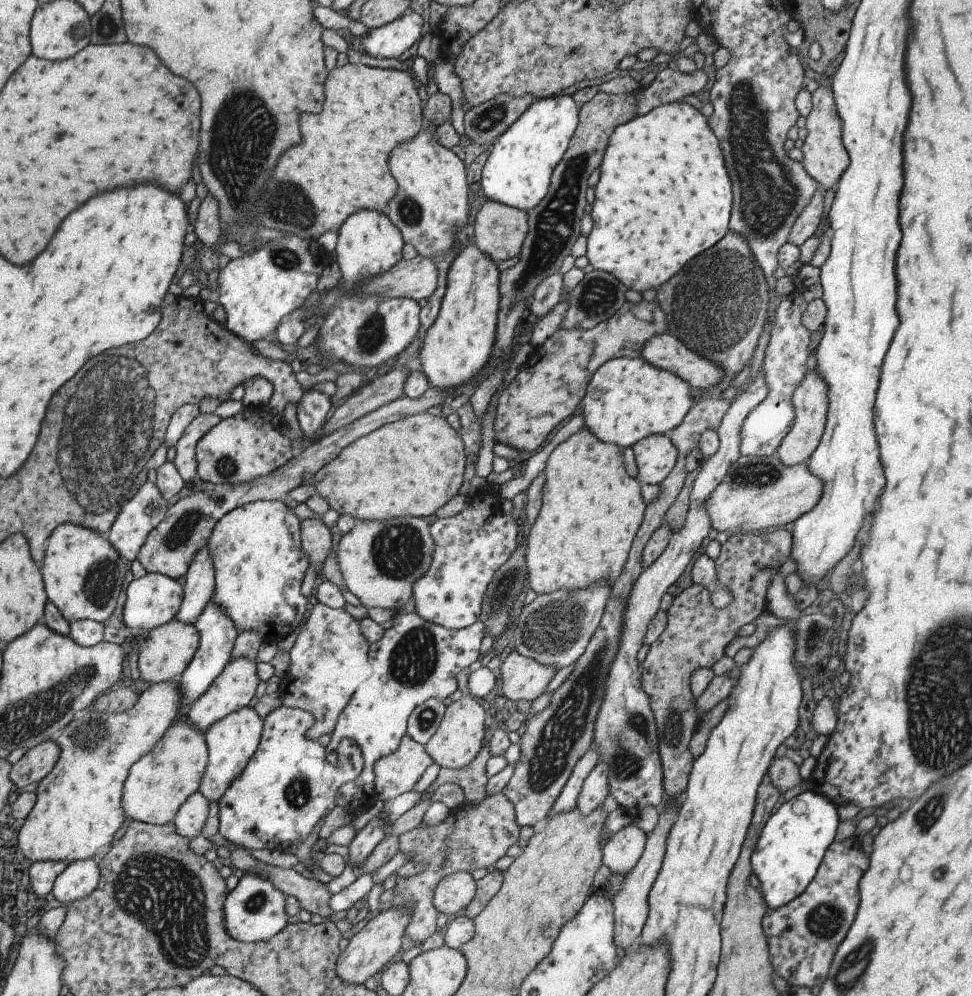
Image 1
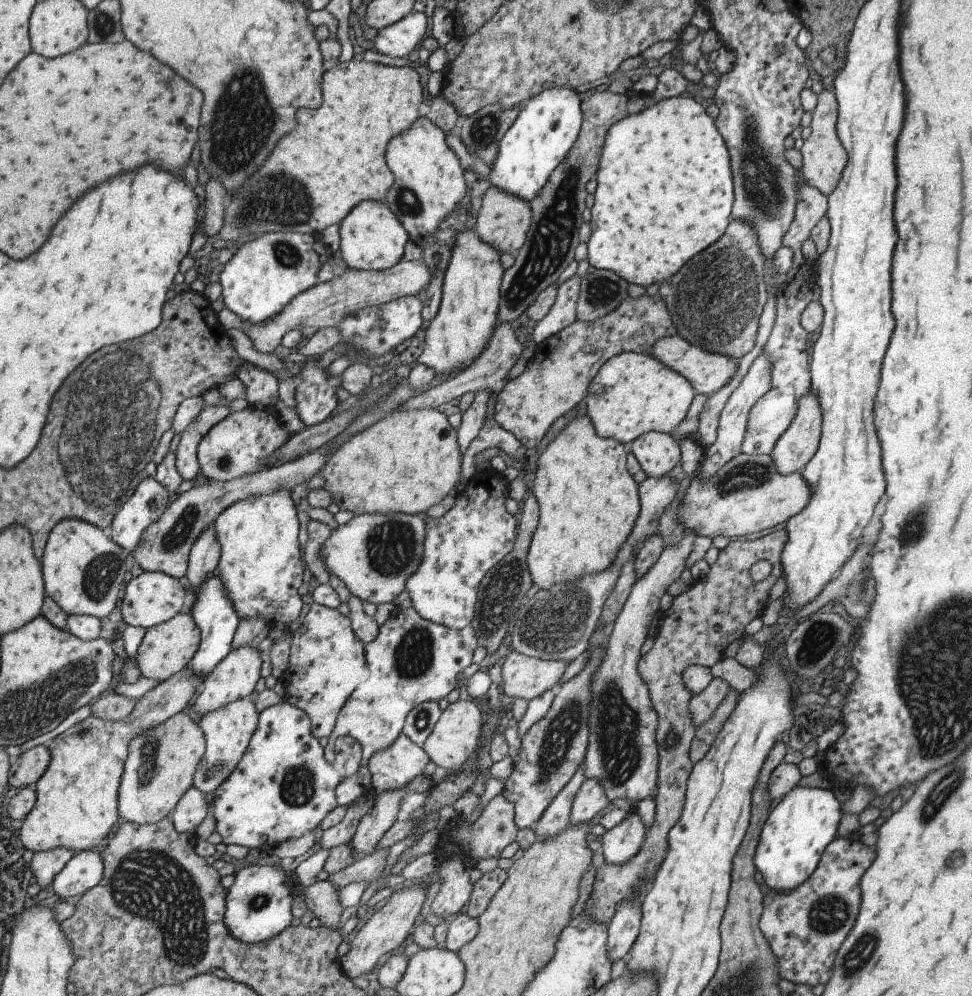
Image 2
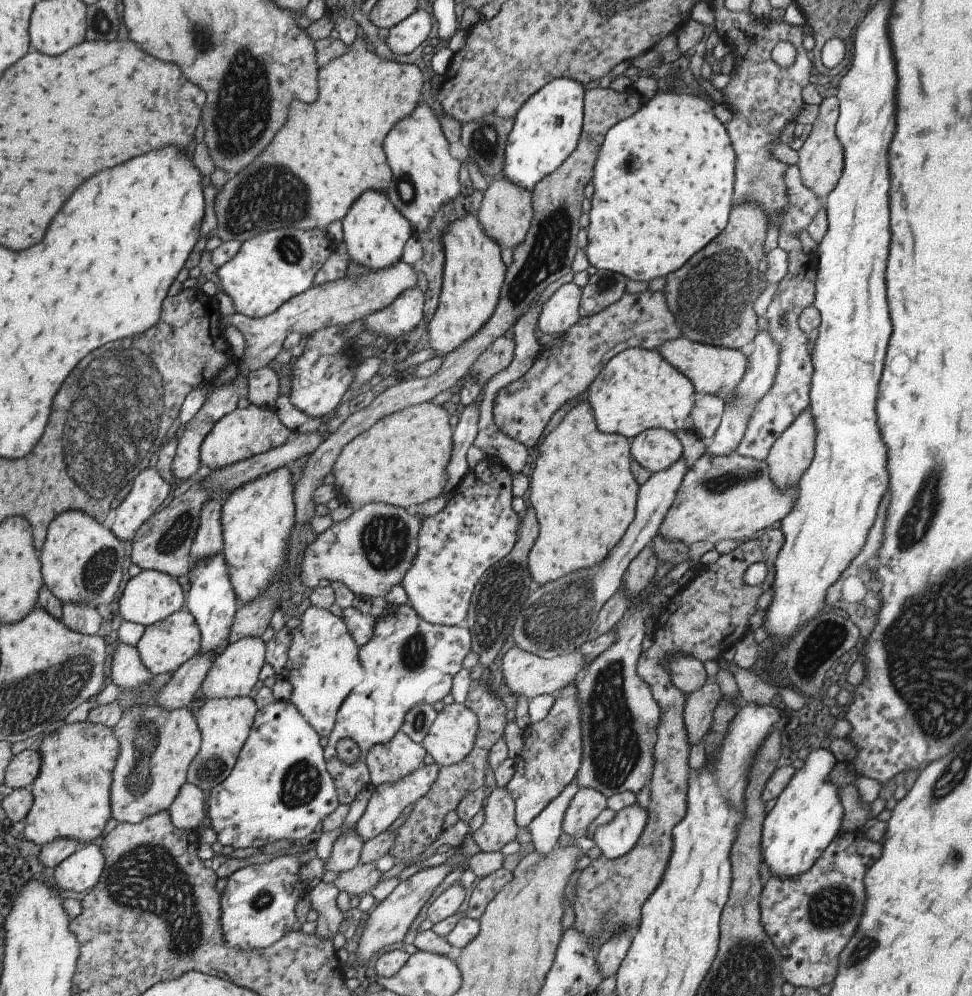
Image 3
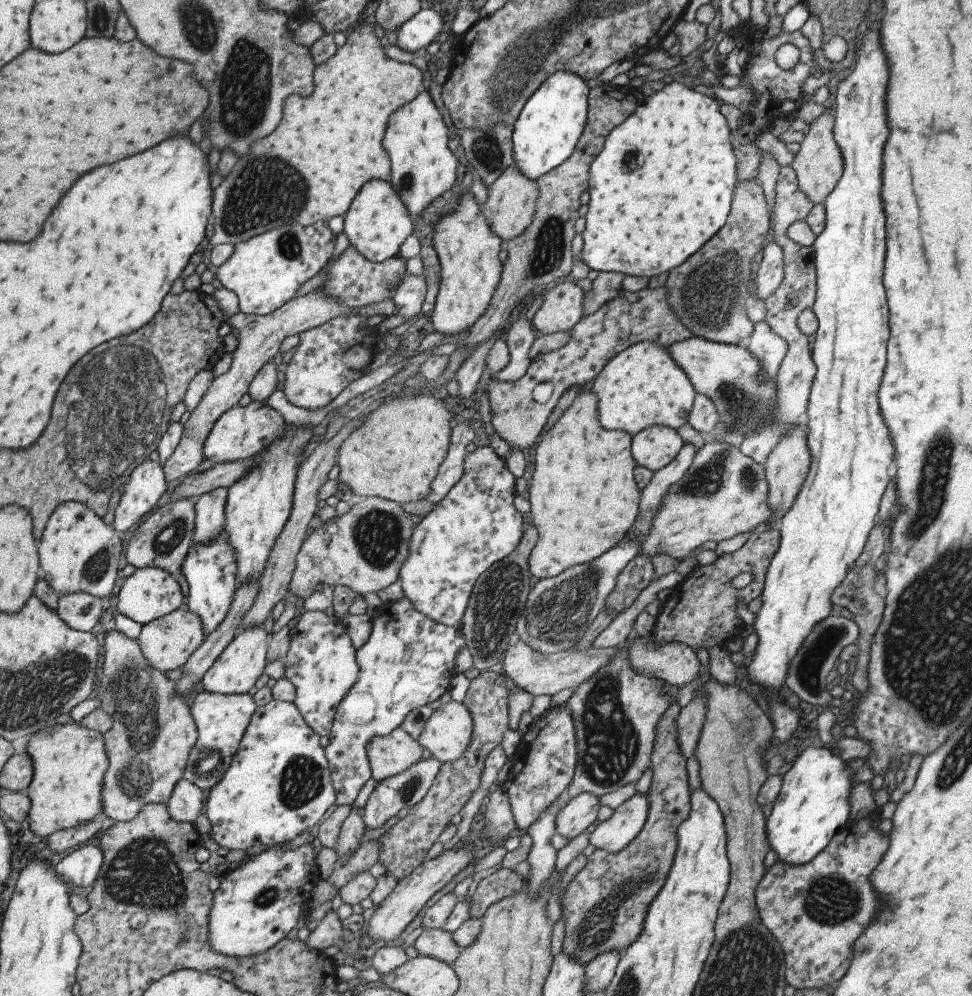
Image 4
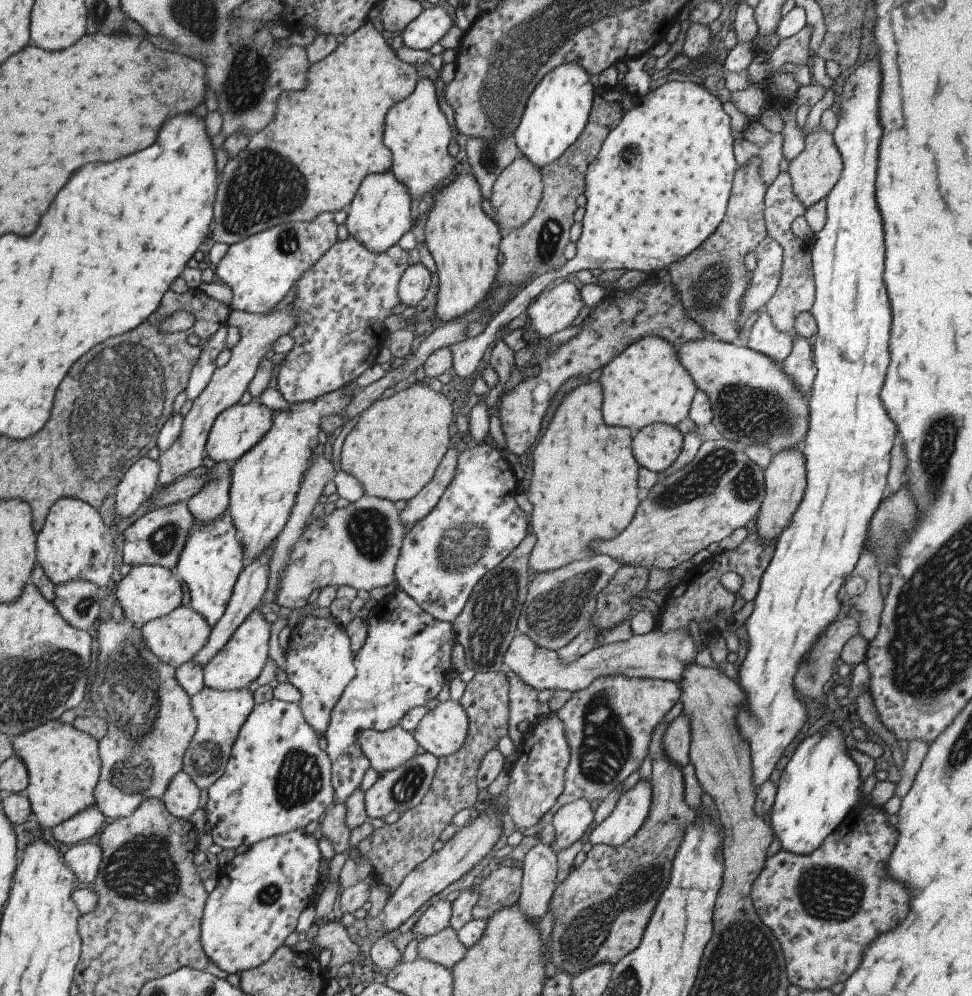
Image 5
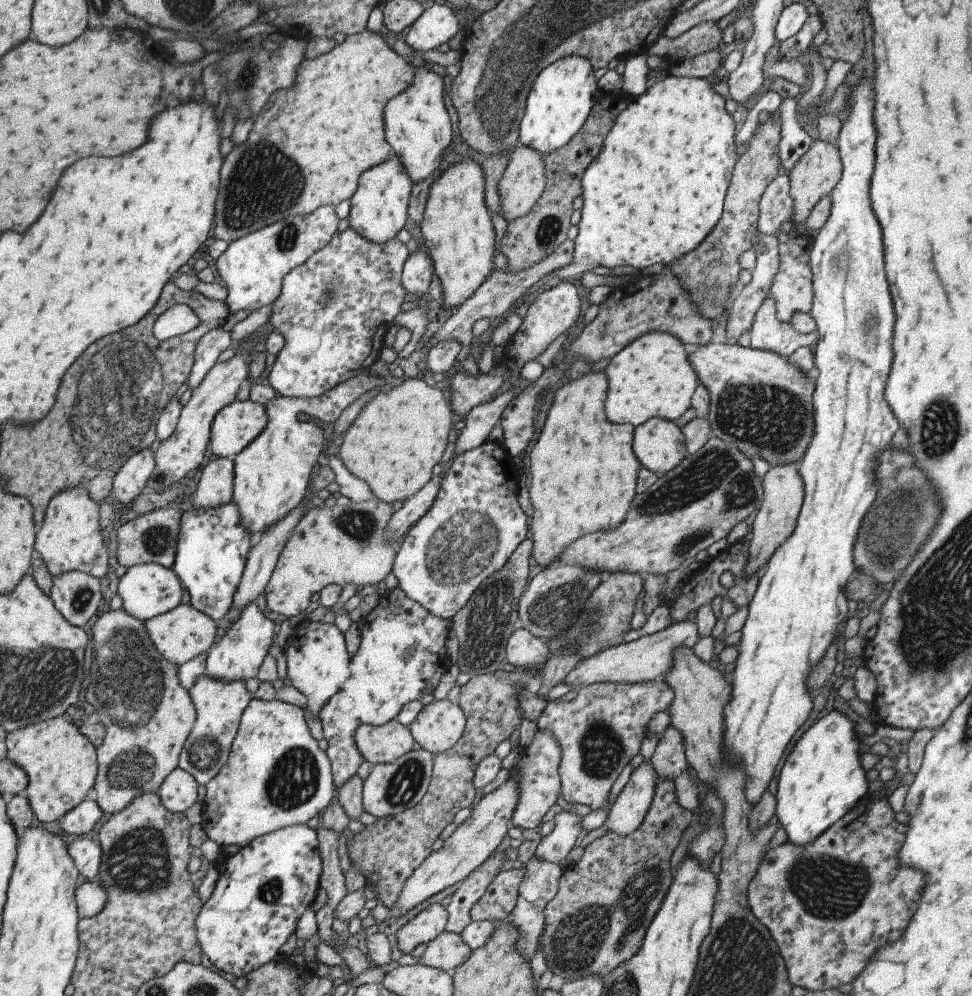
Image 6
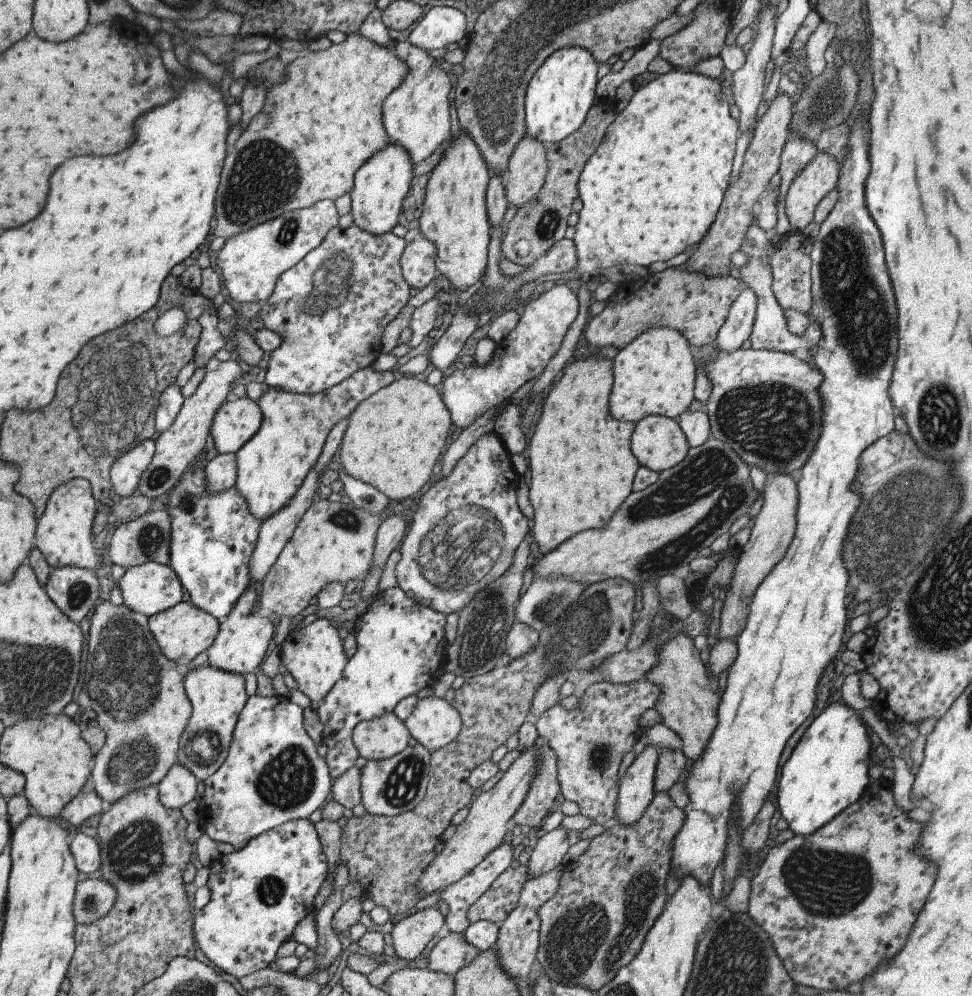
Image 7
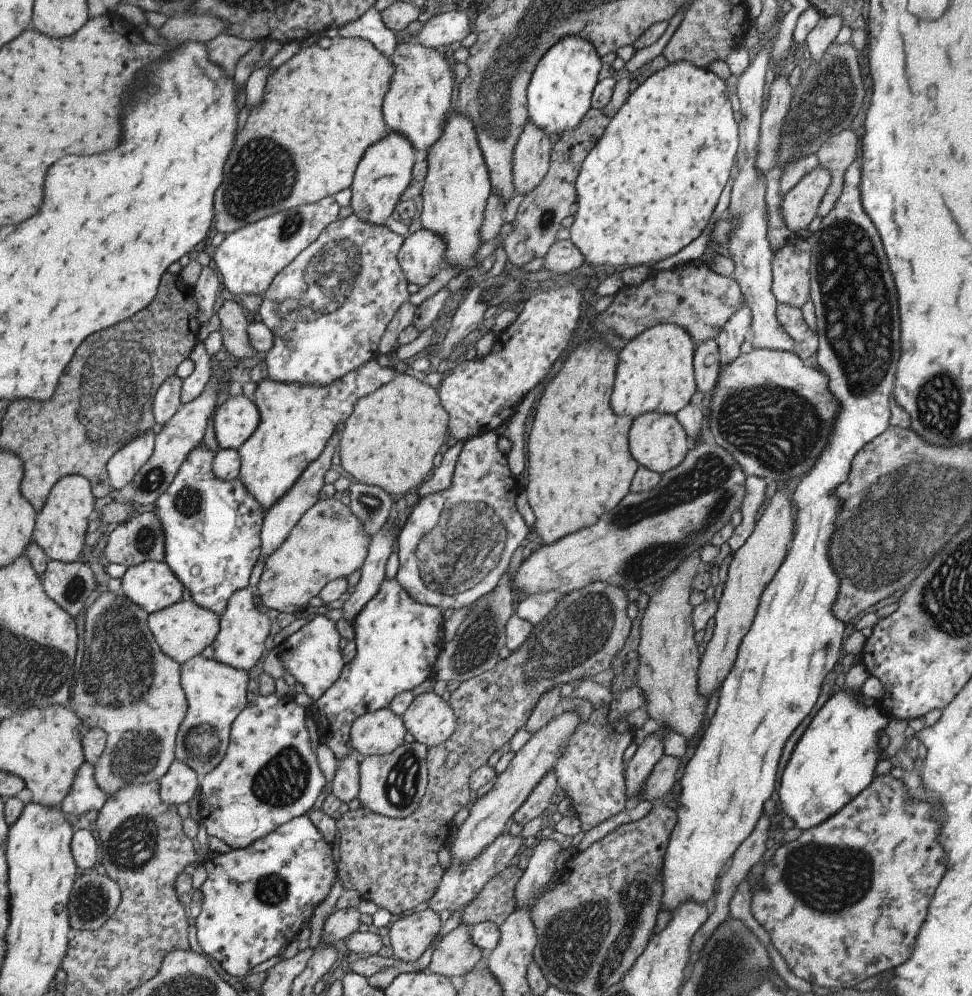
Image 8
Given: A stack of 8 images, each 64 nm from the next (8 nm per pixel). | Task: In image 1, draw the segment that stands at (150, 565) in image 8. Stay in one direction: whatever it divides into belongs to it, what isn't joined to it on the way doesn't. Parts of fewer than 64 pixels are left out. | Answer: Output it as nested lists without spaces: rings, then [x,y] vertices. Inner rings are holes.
[[[146,573],[132,580],[126,590],[122,620],[132,631],[147,632],[170,622],[178,614],[183,601],[183,586],[178,579],[160,573]]]

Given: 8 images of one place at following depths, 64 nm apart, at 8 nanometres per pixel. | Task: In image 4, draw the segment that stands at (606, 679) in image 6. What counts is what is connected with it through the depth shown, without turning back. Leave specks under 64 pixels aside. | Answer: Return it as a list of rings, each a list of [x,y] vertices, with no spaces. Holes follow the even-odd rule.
[[[636,636],[628,648],[628,662],[634,672],[659,677],[671,686],[682,688],[699,677],[701,663],[696,651],[680,642],[656,646],[652,638]],[[519,639],[516,644],[514,643],[508,648],[501,665],[505,672],[504,675],[510,678],[520,690],[526,690],[532,696],[552,696],[561,690],[575,690],[578,686],[582,686],[582,682],[586,682],[592,674],[596,674],[596,670],[604,668],[616,652],[618,652],[618,646],[614,648],[591,648],[584,651],[572,650],[544,656],[544,654],[532,650],[530,646],[526,646],[526,642]]]

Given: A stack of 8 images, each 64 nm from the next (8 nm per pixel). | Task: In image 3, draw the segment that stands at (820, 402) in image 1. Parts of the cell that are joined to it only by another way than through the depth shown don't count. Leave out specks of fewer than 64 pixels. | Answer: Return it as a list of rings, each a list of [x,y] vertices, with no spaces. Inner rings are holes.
[[[810,408],[778,436],[768,457],[768,472],[772,482],[780,486],[797,486],[802,474],[808,470],[816,450],[816,422]]]

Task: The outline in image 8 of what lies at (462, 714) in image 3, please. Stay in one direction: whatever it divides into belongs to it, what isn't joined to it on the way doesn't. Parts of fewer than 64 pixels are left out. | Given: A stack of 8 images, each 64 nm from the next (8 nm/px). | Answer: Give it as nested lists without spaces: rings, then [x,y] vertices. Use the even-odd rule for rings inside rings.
[[[434,691],[415,696],[401,717],[407,732],[427,747],[447,741],[457,725],[453,708]]]

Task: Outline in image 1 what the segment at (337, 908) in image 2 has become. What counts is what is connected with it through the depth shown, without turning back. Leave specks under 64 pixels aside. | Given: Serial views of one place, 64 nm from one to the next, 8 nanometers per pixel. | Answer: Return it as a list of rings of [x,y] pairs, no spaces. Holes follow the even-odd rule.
[[[219,832],[211,836],[210,841],[218,846],[227,846],[231,850],[231,857],[229,864],[240,868],[245,873],[248,871],[254,871],[255,873],[260,874],[260,876],[268,877],[270,881],[274,883],[274,886],[283,892],[286,896],[294,895],[300,901],[301,908],[310,912],[310,914],[319,914],[325,919],[328,919],[329,916],[332,916],[335,912],[330,908],[329,902],[332,898],[332,893],[328,889],[328,884],[318,881],[318,879],[308,879],[304,877],[301,873],[296,872],[294,869],[283,869],[281,867],[275,867],[272,865],[267,865],[258,862],[250,854],[246,854],[245,851],[241,850],[242,846],[234,845],[229,843],[226,838],[224,838]]]

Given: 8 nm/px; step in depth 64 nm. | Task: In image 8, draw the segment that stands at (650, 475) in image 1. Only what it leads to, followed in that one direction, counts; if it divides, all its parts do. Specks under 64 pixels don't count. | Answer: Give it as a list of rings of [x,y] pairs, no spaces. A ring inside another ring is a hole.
[[[648,412],[634,420],[630,428],[630,452],[639,465],[645,466],[659,475],[676,468],[691,450],[686,429],[677,421],[675,414]]]

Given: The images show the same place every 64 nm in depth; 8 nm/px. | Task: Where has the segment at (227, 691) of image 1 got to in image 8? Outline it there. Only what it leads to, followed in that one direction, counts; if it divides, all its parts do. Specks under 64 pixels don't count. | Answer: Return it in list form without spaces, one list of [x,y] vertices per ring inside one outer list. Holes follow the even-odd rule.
[[[246,586],[235,590],[225,611],[219,616],[219,623],[220,630],[212,644],[215,650],[213,659],[248,672],[262,656],[264,642],[270,632],[270,618],[259,604],[255,589]]]

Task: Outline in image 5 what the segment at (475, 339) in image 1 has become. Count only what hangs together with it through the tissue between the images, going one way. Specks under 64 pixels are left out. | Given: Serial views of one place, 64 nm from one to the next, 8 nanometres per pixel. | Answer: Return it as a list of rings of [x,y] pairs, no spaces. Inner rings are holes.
[[[472,173],[458,175],[457,177],[454,174],[454,178],[444,186],[443,189],[434,192],[434,202],[424,225],[425,243],[435,260],[439,278],[435,312],[443,323],[463,317],[468,311],[475,309],[480,301],[483,301],[485,294],[494,284],[495,274],[499,268],[496,256],[501,252],[499,246],[502,238],[502,232],[500,232],[497,224],[482,209],[481,186]]]

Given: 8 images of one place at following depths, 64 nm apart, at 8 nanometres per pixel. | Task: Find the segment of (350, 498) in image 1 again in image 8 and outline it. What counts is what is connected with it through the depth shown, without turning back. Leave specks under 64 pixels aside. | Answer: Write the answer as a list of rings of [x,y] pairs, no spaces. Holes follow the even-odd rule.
[[[411,372],[396,374],[388,384],[359,398],[355,402],[353,413],[344,421],[345,428],[339,436],[340,467],[358,482],[383,488],[394,498],[416,491],[422,479],[432,470],[432,460],[438,454],[448,432],[449,414],[440,399],[437,388],[423,382],[420,375]]]

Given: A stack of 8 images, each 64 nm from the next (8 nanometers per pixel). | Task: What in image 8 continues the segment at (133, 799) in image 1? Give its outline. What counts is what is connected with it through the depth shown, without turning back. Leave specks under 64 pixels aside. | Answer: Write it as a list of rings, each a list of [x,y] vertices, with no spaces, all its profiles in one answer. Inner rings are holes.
[[[99,589],[94,600],[92,600],[92,604],[88,604],[84,608],[82,615],[84,615],[84,654],[81,667],[84,667],[84,684],[87,686],[87,692],[92,693],[98,700],[92,723],[99,726],[107,734],[105,749],[99,756],[98,762],[94,765],[97,785],[109,795],[130,783],[136,782],[140,784],[141,782],[158,781],[163,774],[166,774],[175,759],[177,732],[188,708],[188,701],[181,685],[181,664],[178,664],[178,662],[162,652],[147,625],[148,613],[136,603],[133,603],[126,595],[110,591],[110,589],[105,592]]]

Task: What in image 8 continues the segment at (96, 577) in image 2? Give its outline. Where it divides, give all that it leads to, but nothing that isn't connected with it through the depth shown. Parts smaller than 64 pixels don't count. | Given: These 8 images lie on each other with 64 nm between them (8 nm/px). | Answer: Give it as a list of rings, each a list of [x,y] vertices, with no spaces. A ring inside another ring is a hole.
[[[69,474],[56,481],[42,510],[37,513],[33,530],[33,540],[40,545],[49,559],[71,563],[82,558],[86,528],[95,502],[96,497],[92,494],[90,481],[85,476]]]

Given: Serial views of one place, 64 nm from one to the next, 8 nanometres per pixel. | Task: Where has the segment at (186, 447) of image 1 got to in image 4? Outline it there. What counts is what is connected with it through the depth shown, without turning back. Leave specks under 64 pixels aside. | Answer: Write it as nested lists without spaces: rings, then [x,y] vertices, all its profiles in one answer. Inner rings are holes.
[[[400,276],[396,280],[396,286],[390,288],[390,296],[386,300],[380,300],[380,302],[372,302],[372,305],[366,304],[366,306],[346,306],[340,298],[332,298],[328,296],[324,290],[314,290],[303,296],[296,296],[289,302],[286,302],[281,308],[274,310],[268,315],[248,315],[242,313],[229,316],[228,325],[238,330],[239,340],[236,350],[234,350],[234,356],[232,356],[232,366],[226,374],[218,376],[212,382],[212,386],[208,388],[208,392],[204,394],[204,398],[200,400],[200,404],[196,406],[196,410],[192,412],[188,422],[183,426],[182,437],[180,438],[174,454],[164,462],[163,472],[167,482],[174,480],[182,480],[194,473],[194,470],[198,468],[203,462],[203,449],[205,441],[208,439],[210,432],[213,430],[215,423],[220,419],[222,414],[228,412],[232,408],[236,407],[244,394],[248,393],[252,380],[256,377],[256,374],[264,367],[268,362],[281,351],[282,342],[291,335],[299,335],[306,330],[312,330],[318,326],[324,326],[326,322],[334,320],[334,318],[340,318],[340,316],[362,316],[362,318],[370,318],[373,316],[387,316],[388,318],[393,316],[396,310],[396,306],[393,302],[393,295],[395,290],[400,286],[400,282],[404,280],[404,276]]]

